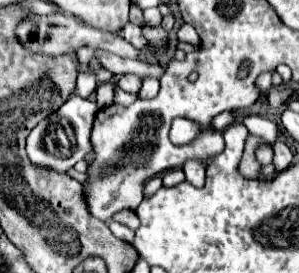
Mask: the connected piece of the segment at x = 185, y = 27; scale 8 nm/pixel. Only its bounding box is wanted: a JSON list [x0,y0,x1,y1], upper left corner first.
[178,24,200,44]

